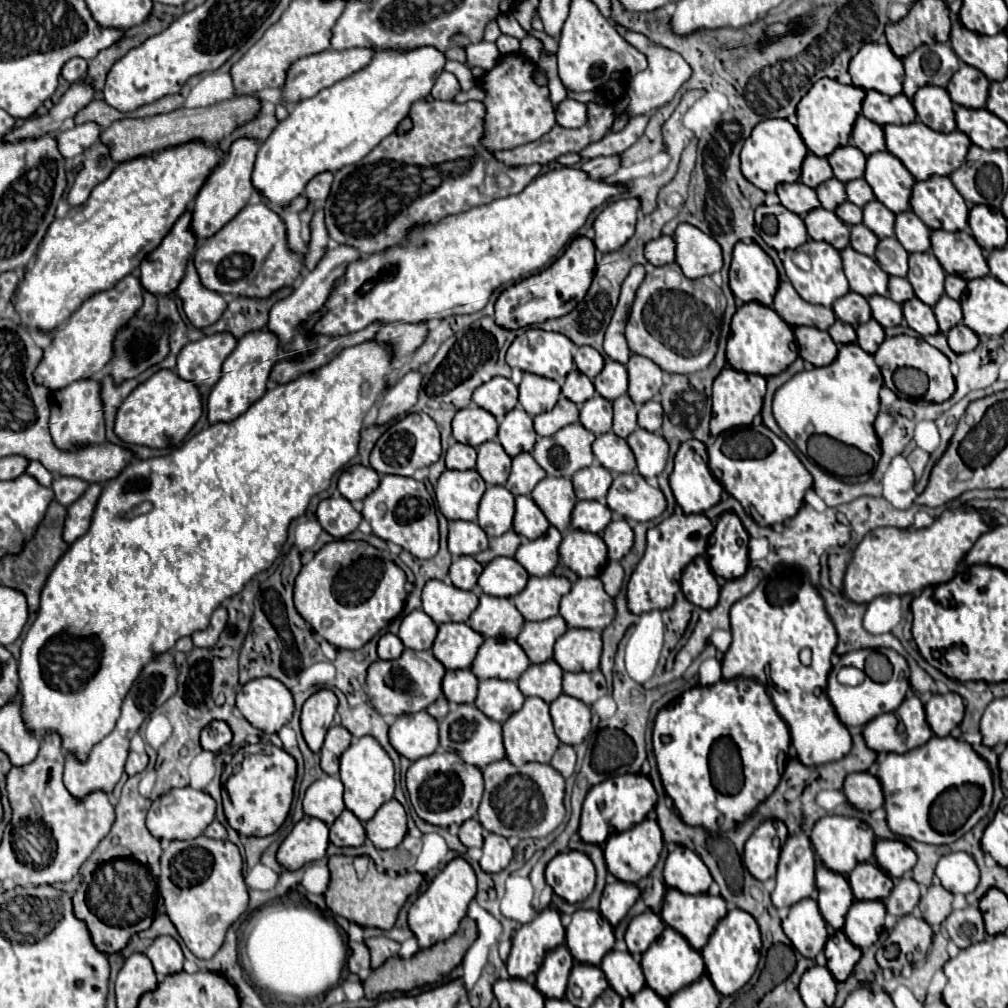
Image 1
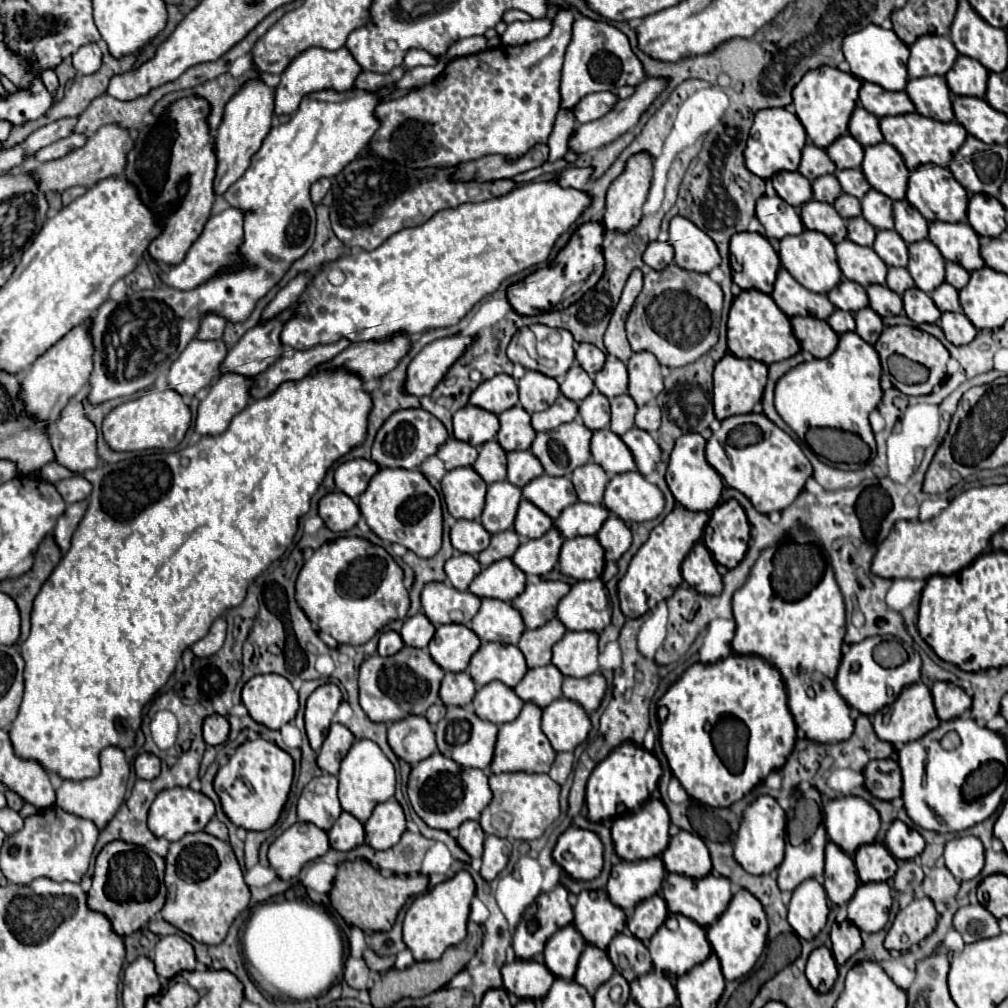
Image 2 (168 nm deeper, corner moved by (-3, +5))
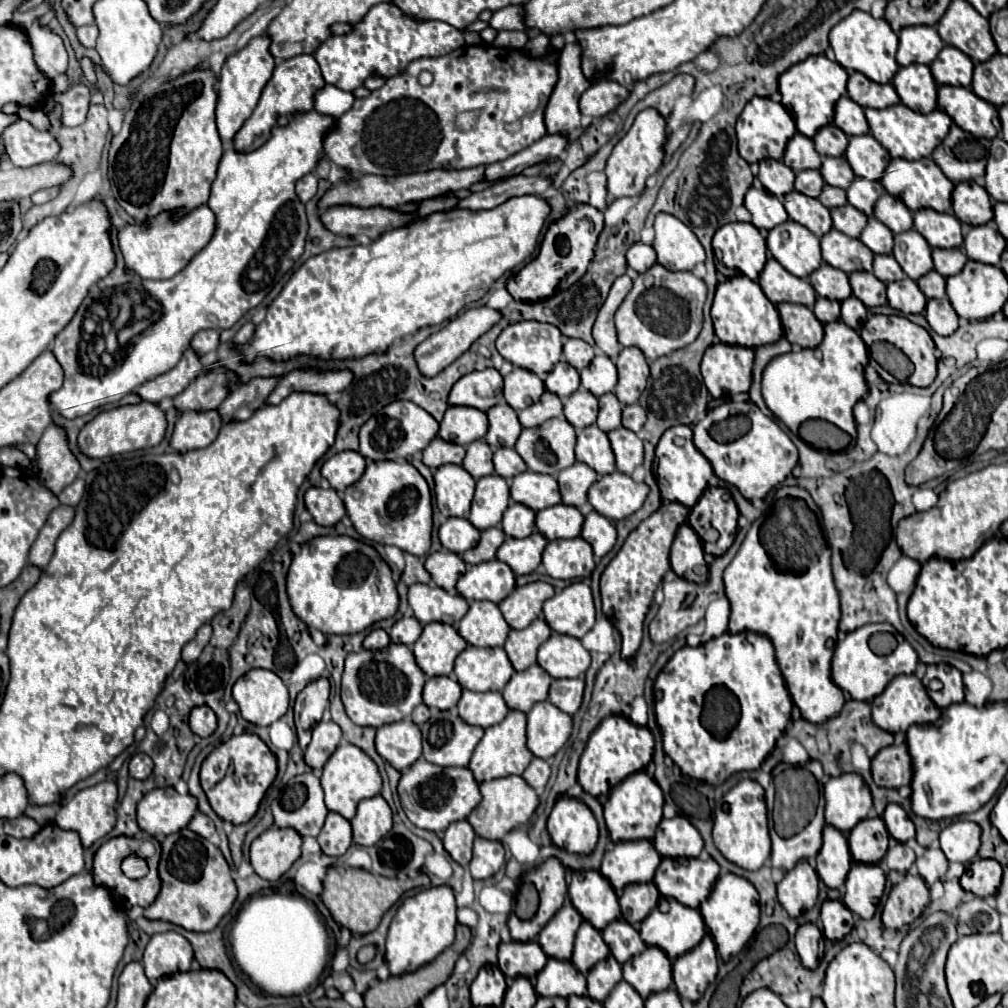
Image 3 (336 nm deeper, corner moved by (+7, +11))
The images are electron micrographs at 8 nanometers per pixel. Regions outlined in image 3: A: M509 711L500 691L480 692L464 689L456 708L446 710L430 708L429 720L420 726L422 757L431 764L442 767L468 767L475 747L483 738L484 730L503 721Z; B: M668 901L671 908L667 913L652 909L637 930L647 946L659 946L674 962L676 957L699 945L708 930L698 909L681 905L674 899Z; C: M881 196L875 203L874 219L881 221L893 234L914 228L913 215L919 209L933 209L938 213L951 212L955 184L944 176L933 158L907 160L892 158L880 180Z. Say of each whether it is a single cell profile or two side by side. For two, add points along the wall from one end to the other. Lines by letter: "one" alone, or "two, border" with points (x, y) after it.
A: two, border (456, 708), (458, 714), (466, 722), (484, 729)
B: one
C: two, border (883, 191), (888, 191), (893, 196), (898, 197), (913, 212)

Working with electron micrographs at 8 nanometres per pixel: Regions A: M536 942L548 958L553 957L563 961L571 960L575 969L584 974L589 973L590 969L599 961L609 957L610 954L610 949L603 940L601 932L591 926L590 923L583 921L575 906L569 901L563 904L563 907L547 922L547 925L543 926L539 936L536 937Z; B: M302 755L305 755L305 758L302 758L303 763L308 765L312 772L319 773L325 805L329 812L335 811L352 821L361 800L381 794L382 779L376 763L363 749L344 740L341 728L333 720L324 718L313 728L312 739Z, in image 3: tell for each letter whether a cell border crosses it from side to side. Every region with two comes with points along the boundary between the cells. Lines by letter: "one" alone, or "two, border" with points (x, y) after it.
A: two, border (582, 920), (573, 939), (570, 959)
B: two, border (343, 739), (328, 757), (320, 773)

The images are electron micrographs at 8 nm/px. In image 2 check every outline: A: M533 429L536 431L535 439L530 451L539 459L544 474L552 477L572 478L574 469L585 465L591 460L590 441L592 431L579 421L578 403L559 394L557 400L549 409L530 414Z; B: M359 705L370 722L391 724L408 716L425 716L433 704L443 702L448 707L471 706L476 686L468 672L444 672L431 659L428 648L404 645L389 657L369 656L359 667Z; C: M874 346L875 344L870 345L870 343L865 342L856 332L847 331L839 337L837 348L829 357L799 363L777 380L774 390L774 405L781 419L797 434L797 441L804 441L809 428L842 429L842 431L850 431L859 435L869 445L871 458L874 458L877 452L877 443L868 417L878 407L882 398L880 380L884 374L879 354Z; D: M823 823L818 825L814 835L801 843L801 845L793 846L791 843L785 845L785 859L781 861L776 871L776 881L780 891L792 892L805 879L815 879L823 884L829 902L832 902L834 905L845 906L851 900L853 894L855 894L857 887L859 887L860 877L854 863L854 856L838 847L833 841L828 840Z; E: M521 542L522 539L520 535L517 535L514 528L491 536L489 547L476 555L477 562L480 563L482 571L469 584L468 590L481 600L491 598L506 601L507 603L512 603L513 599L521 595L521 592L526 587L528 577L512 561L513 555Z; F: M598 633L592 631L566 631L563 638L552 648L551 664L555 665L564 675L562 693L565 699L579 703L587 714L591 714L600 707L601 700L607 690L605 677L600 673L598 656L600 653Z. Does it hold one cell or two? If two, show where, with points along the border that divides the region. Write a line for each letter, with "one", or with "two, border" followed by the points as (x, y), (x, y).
A: two, border (578, 419), (563, 422), (550, 430), (536, 432)
B: two, border (445, 672), (438, 689), (440, 701)
C: one
D: two, border (828, 840), (823, 853), (823, 882)
E: two, border (511, 558), (500, 558), (482, 568)
F: two, border (599, 672), (593, 672), (582, 677), (564, 676)

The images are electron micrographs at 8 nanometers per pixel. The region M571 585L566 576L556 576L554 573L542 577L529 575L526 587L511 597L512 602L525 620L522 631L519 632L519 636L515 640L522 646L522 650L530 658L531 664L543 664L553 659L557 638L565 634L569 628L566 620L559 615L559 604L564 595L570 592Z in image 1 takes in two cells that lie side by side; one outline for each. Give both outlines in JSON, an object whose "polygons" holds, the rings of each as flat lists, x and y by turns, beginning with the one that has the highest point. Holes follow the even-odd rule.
{"polygons":[[[529,575,526,587,511,597,525,621,539,622,559,615,559,604,571,590,571,582,566,576]],[[560,615,539,622,525,621,515,640,522,646,531,664,543,664,553,659,556,640,568,628,566,620]]]}

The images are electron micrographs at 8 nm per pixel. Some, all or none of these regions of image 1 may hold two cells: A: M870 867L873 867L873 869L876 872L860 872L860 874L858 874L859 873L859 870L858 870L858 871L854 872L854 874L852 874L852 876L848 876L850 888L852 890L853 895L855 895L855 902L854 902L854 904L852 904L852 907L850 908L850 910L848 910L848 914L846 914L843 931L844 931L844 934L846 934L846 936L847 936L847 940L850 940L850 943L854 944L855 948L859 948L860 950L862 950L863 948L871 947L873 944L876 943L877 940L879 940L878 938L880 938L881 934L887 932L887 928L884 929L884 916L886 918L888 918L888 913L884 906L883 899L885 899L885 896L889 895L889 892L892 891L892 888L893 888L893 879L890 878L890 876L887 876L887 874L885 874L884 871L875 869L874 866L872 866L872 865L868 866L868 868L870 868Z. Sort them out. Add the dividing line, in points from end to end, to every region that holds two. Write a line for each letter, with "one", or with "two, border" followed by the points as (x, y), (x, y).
A: two, border (855, 899), (879, 899), (882, 901)

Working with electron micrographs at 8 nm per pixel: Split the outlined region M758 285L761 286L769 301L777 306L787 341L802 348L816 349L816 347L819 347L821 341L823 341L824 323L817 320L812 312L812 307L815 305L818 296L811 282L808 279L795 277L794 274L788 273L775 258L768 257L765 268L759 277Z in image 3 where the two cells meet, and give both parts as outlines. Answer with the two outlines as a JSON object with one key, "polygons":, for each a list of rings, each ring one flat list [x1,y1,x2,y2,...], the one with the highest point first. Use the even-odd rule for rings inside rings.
{"polygons":[[[768,257,758,280,763,293,775,306,779,303,796,303,808,309,816,303,818,296,808,279,788,273,775,258]],[[779,303,777,312,781,317,784,336,792,344,816,349,824,336,824,323,805,305,796,303]]]}

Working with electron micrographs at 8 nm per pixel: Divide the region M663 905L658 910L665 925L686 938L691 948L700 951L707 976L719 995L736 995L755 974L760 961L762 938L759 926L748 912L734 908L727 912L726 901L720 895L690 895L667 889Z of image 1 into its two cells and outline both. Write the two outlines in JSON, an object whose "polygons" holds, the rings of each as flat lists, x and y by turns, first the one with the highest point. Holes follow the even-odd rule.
{"polygons":[[[667,889,665,894,663,905,658,910,659,916,667,927,676,930,678,934,686,938,691,948,701,951,718,922,726,916,726,901,720,895,713,896,709,893,690,895,684,894,680,890]],[[739,908,730,910,718,922,700,954,705,962,705,973,719,995,736,995,744,990,745,985,757,970,762,948,761,940,760,929,754,917]]]}

